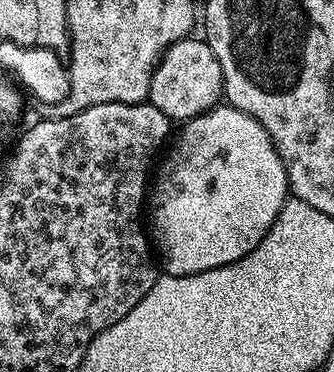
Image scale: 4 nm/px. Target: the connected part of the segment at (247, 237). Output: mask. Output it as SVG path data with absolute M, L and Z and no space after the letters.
M219 104L199 118L183 121L181 126L182 131L173 135L170 151L168 146L166 159L159 166L157 163L148 186L148 234L166 274L192 276L248 256L280 216L288 200L288 183L282 158L268 132L236 107Z

